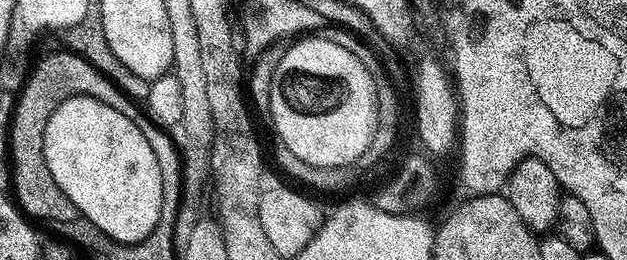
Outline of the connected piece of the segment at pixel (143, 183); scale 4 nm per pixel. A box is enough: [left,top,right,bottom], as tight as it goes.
[44,96,162,244]

